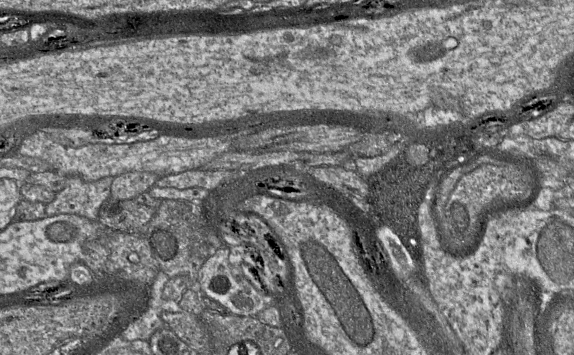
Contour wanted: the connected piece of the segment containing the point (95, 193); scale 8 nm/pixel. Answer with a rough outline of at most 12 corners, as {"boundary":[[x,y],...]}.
{"boundary":[[68,176],[46,204],[46,216],[98,220],[114,177]]}

